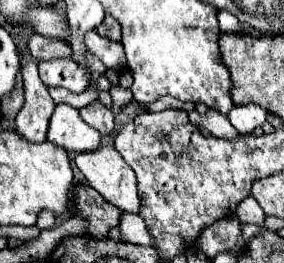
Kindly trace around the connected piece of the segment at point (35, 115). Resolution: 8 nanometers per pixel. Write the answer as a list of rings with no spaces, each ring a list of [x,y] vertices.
[[[28,57],[22,65],[22,75],[24,75],[24,91],[26,91],[26,101],[20,113],[16,115],[16,131],[32,141],[40,143],[46,139],[48,123],[54,113],[56,103],[48,95],[46,85],[38,77],[38,63],[36,59]]]

